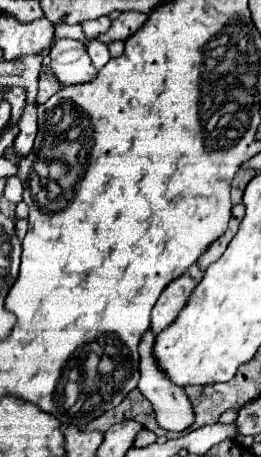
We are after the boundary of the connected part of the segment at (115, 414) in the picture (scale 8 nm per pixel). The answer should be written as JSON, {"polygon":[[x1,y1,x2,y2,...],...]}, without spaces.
{"polygon":[[134,388,116,408,112,408,112,412,108,410,104,416,92,420,88,426,84,426,86,430,100,430,100,432,106,432,112,424,118,424,122,420,138,420,142,422,148,430,152,430,154,434,158,436,166,436,166,438,176,438,176,432,170,432,170,430,164,430,158,426,156,422,156,414,154,414,154,408,150,404,150,400,146,400,138,388]]}

